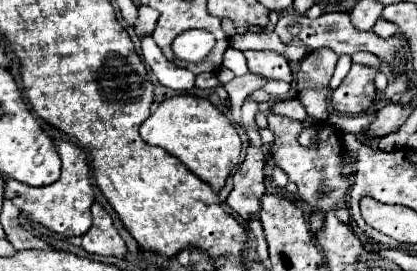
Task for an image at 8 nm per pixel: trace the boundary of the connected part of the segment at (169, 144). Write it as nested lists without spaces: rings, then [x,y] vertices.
[[[175,95],[165,99],[141,125],[141,137],[149,145],[163,147],[177,157],[191,173],[209,183],[215,191],[225,185],[225,179],[239,163],[241,139],[229,119],[207,99],[195,95]]]

